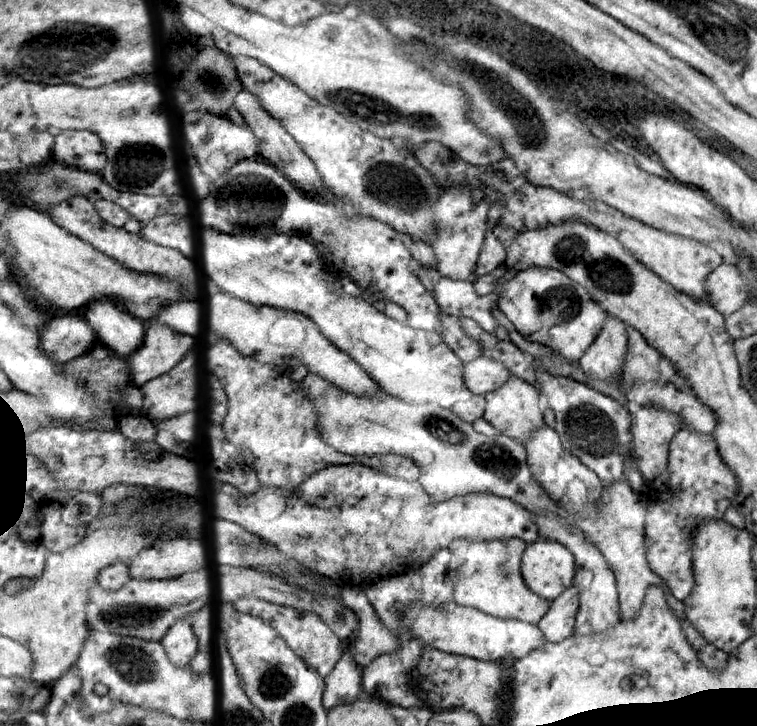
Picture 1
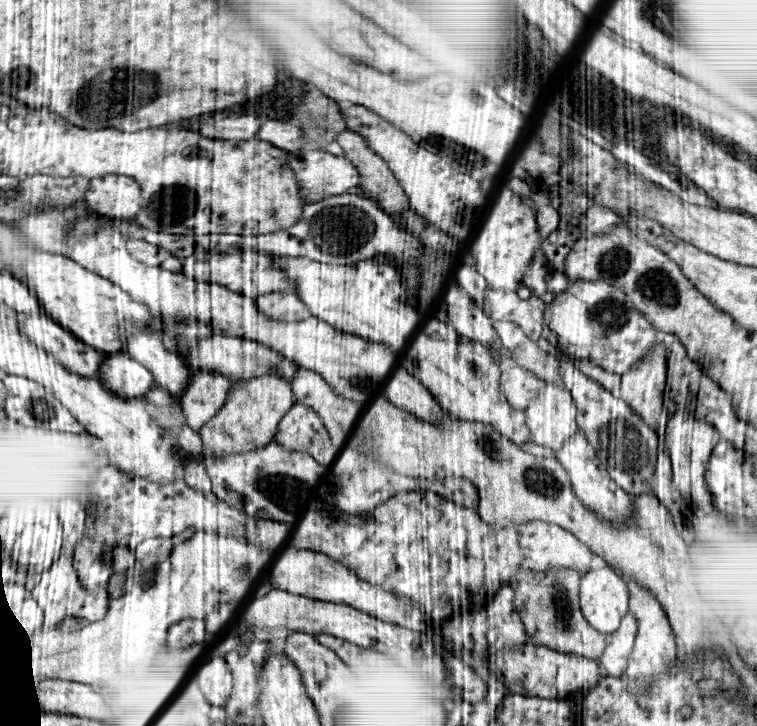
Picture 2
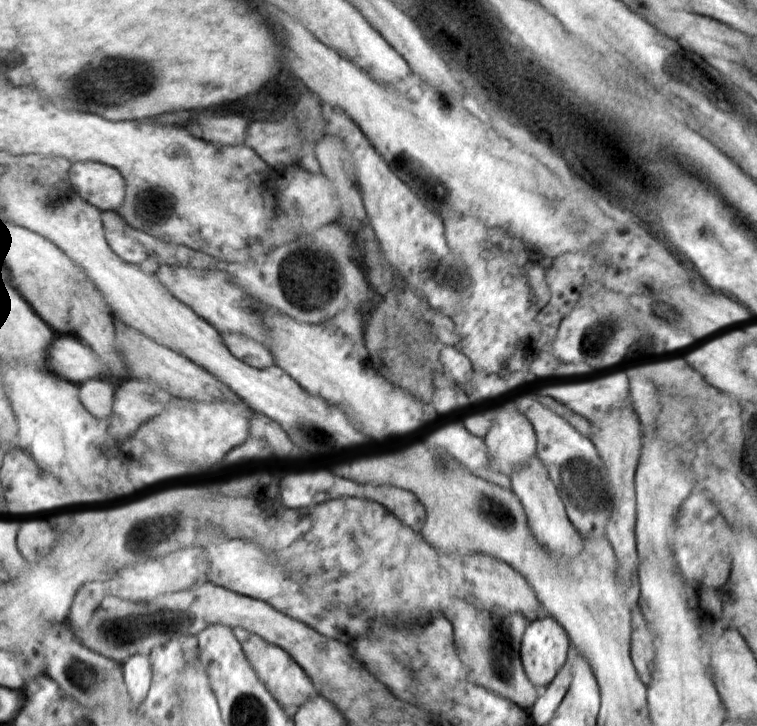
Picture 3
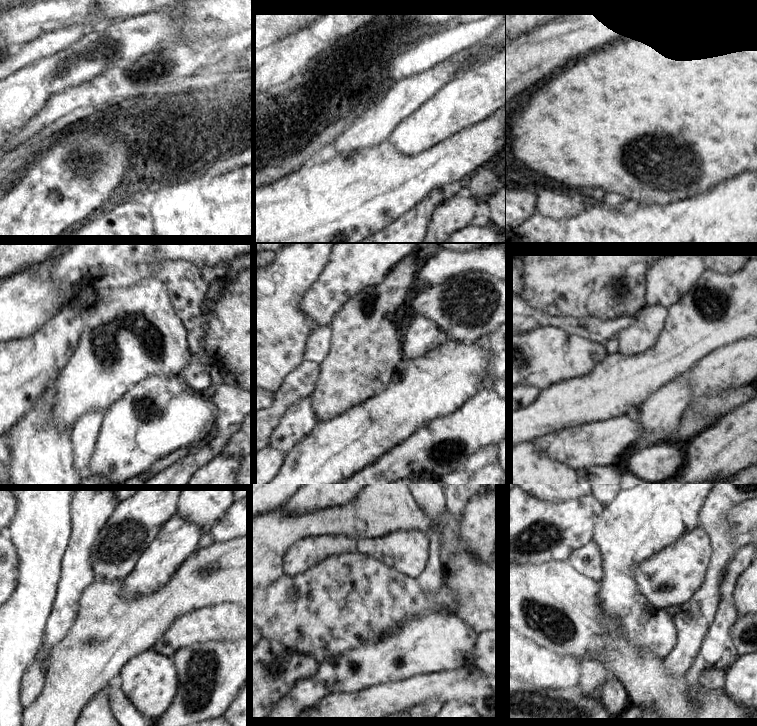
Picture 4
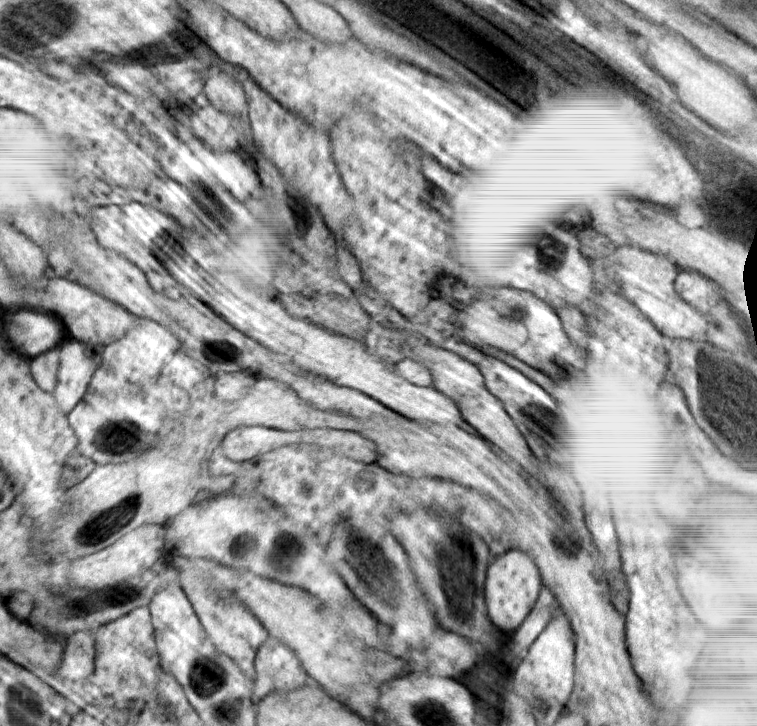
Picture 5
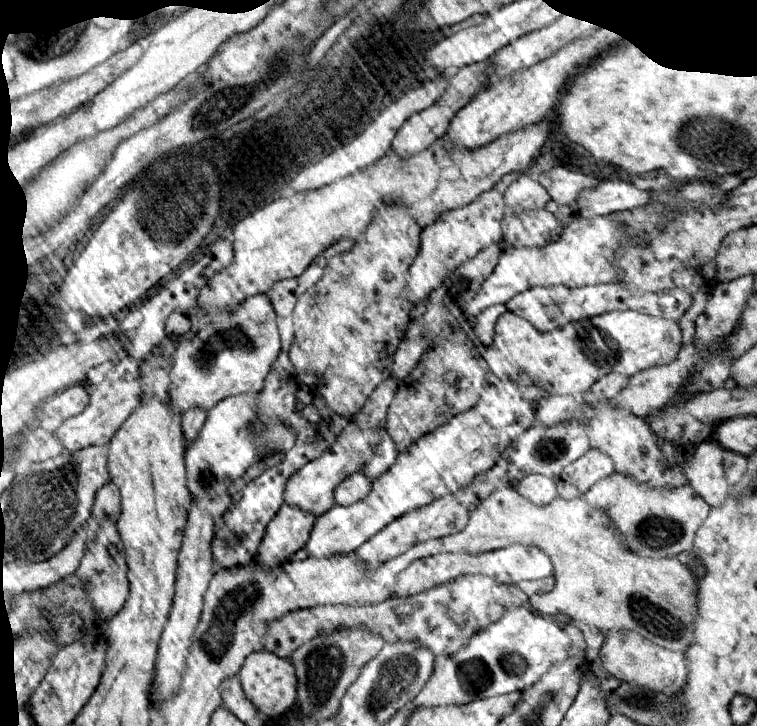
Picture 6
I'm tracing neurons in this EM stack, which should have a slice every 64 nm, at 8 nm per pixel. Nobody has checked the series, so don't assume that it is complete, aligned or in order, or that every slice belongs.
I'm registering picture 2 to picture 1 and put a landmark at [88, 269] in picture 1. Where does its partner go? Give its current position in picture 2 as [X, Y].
[124, 310]

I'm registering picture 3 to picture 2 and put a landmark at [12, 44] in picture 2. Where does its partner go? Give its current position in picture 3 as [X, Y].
[3, 23]

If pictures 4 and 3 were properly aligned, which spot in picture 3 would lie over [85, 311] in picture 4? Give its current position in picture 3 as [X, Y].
[662, 321]

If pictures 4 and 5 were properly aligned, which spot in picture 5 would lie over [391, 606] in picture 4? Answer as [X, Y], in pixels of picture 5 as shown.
[255, 488]

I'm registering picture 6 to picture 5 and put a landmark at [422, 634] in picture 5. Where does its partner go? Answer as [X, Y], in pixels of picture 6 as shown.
[353, 725]

